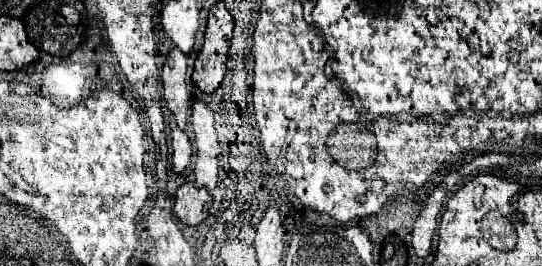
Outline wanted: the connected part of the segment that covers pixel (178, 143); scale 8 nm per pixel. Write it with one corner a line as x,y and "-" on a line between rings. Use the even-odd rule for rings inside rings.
173,129
171,133
171,147
173,147
173,171
181,173
191,161
191,143
189,137
181,129

